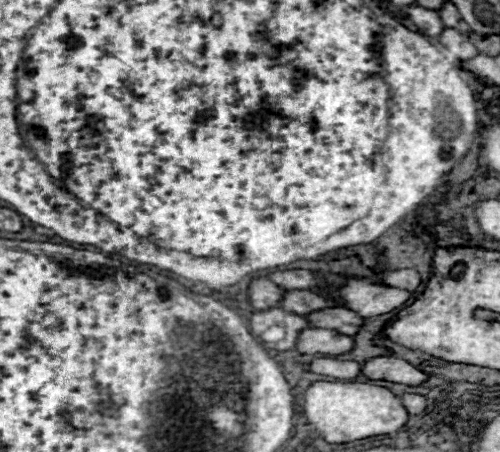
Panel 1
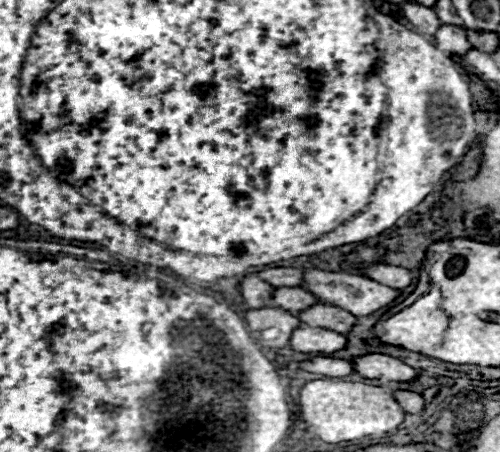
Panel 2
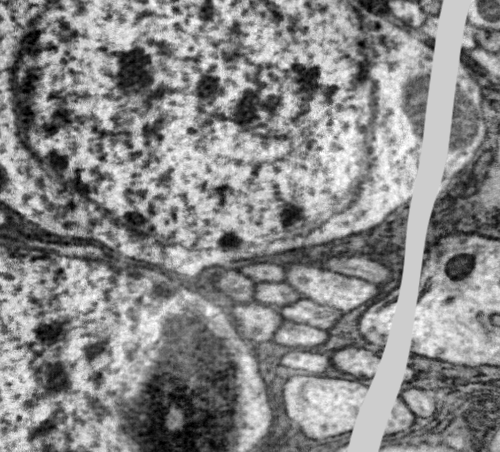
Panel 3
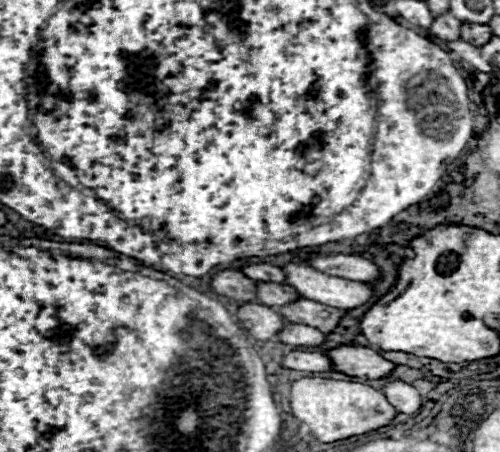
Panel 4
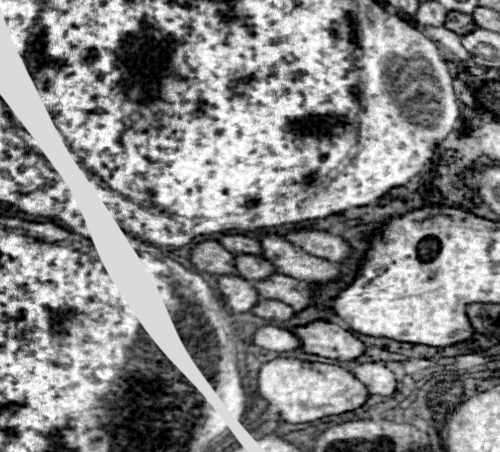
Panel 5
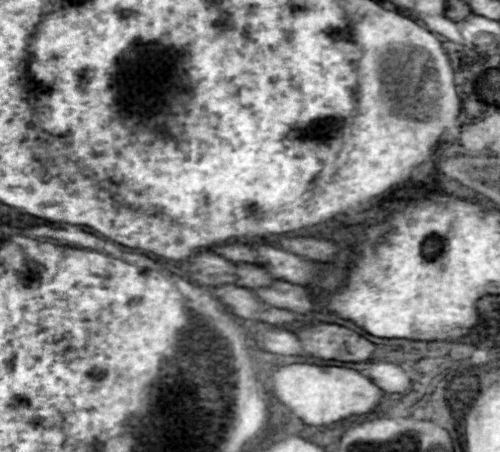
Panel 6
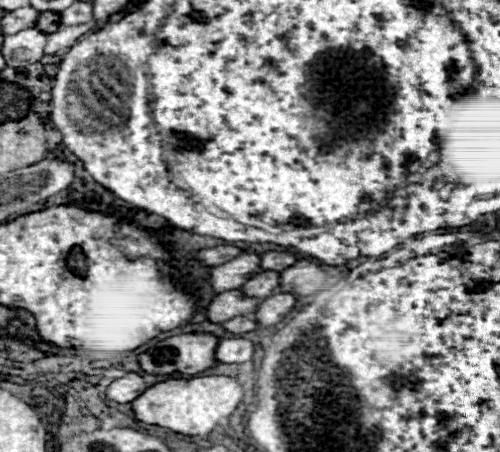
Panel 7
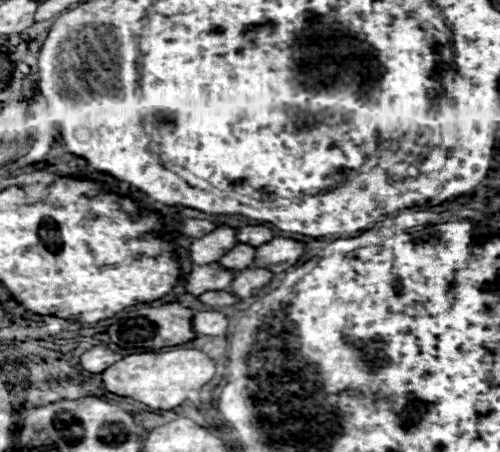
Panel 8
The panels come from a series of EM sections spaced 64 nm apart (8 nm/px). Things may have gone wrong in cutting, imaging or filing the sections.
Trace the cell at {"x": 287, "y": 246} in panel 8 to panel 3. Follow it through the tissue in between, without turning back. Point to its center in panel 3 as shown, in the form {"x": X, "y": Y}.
{"x": 243, "y": 290}

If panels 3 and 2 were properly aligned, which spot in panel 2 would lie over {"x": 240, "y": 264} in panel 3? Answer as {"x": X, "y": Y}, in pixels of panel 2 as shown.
{"x": 250, "y": 267}

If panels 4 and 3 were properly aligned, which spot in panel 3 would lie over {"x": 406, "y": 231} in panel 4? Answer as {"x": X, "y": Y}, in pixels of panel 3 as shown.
{"x": 397, "y": 229}

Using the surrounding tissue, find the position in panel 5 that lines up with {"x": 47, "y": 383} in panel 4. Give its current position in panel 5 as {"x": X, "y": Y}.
{"x": 6, "y": 360}

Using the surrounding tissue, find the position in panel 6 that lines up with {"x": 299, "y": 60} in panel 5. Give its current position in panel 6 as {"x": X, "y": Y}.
{"x": 298, "y": 64}

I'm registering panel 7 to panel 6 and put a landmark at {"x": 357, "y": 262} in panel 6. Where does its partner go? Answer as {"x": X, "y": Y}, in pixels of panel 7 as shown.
{"x": 150, "y": 275}

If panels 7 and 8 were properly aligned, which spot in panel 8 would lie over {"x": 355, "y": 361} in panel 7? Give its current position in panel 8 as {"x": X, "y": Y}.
{"x": 322, "y": 339}

